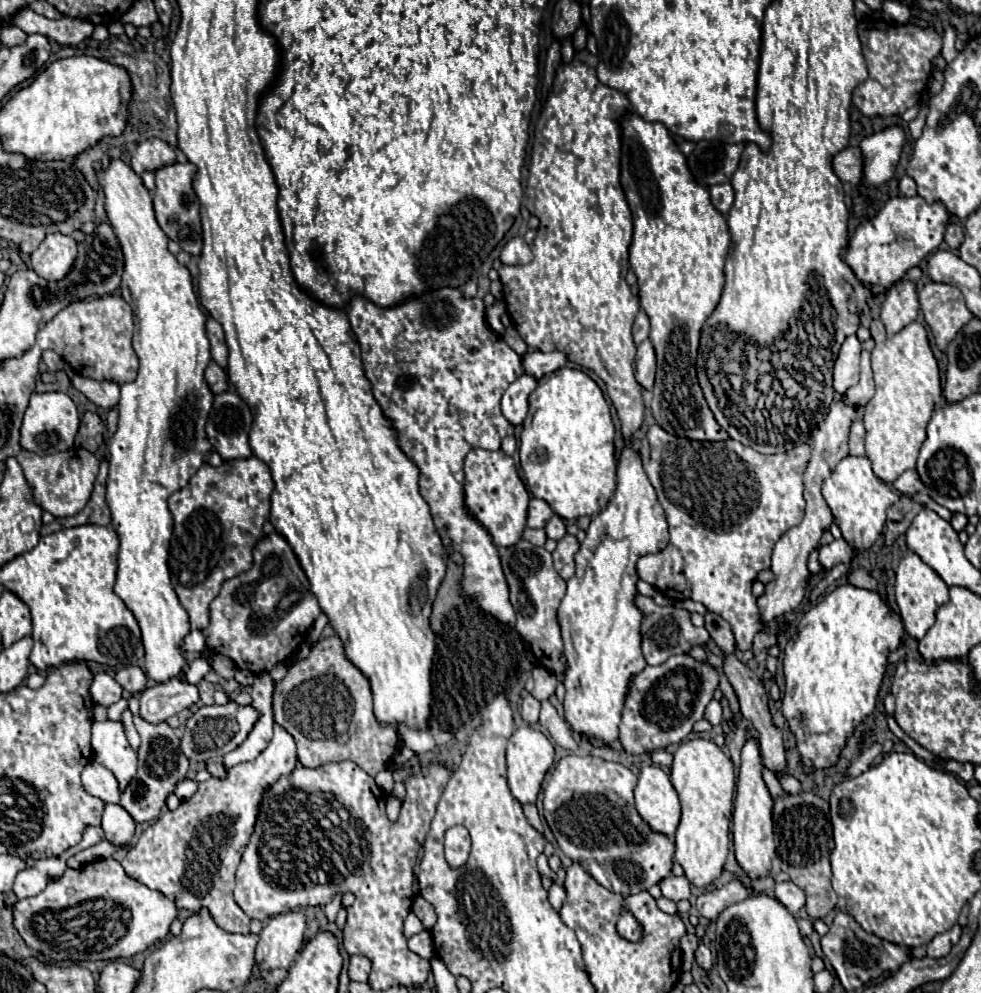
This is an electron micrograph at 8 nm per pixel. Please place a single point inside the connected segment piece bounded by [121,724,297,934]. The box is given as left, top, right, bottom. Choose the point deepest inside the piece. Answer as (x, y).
(207, 833)

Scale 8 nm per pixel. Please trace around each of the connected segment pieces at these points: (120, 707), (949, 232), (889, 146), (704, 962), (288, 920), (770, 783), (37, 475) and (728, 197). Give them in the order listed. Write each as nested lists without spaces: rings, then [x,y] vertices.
[[[121,698],[117,703],[108,708],[108,719],[113,721],[120,720],[125,709],[128,709],[128,701],[125,698]]]
[[[955,222],[947,224],[947,230],[945,230],[945,242],[951,246],[951,248],[959,248],[959,244],[963,242],[963,228]]]
[[[899,126],[885,128],[873,136],[863,138],[863,182],[867,186],[881,186],[893,178],[895,166],[901,156],[905,134]]]
[[[699,944],[699,948],[695,950],[695,960],[697,960],[697,964],[699,964],[703,970],[711,970],[711,966],[713,966],[711,950],[709,950],[707,946],[703,946],[703,944]]]
[[[293,910],[273,916],[259,934],[259,944],[255,952],[257,966],[263,972],[275,968],[289,968],[305,944],[305,932],[305,914]]]
[[[763,770],[763,778],[765,778],[765,784],[767,784],[767,788],[769,788],[769,792],[771,792],[771,796],[773,798],[779,798],[779,796],[783,796],[783,794],[787,794],[783,788],[781,788],[781,784],[779,784],[779,780],[775,778],[775,774],[771,772],[771,770]]]
[[[71,448],[67,452],[51,454],[51,456],[37,456],[35,452],[21,450],[17,456],[23,474],[27,482],[33,486],[33,500],[43,506],[43,510],[51,512],[55,518],[67,518],[75,516],[83,510],[91,496],[91,480],[95,482],[95,476],[99,472],[99,460],[83,450],[83,448]]]
[[[727,182],[727,184],[715,184],[715,188],[709,188],[709,194],[711,194],[713,206],[715,206],[721,214],[727,214],[729,208],[733,206],[733,200],[735,200],[733,186],[731,186],[729,182]]]

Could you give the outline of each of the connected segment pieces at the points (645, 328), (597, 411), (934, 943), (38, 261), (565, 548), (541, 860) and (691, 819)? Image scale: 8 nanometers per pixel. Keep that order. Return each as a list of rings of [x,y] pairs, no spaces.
[[[641,310],[633,324],[633,340],[635,340],[635,344],[641,344],[647,338],[649,338],[649,316]]]
[[[565,366],[551,374],[545,374],[537,382],[537,388],[529,398],[529,408],[535,408],[535,412],[531,420],[523,424],[519,436],[519,460],[531,494],[547,500],[547,504],[551,504],[551,510],[565,520],[597,514],[601,508],[605,508],[617,484],[613,444],[615,428],[601,388],[583,370]]]
[[[955,924],[951,930],[935,936],[935,938],[927,944],[927,956],[929,956],[929,958],[947,956],[949,950],[959,942],[959,936],[961,936],[961,926],[959,926],[959,924]]]
[[[49,234],[31,254],[31,268],[45,280],[61,280],[77,256],[77,242],[71,236]]]
[[[565,536],[563,540],[559,540],[559,546],[557,550],[553,552],[553,564],[555,564],[555,570],[561,574],[561,578],[569,580],[573,574],[575,574],[575,552],[579,550],[579,542],[575,536]]]
[[[542,853],[538,856],[537,867],[538,867],[537,869],[538,869],[539,873],[542,877],[547,876],[548,878],[551,878],[551,880],[554,880],[554,882],[556,881],[557,875],[549,867],[548,858],[544,853]]]
[[[693,738],[685,740],[677,752],[673,754],[673,764],[671,764],[671,784],[679,794],[681,800],[681,822],[675,834],[675,858],[685,870],[685,878],[703,888],[711,884],[713,880],[719,878],[727,850],[729,850],[729,822],[731,822],[731,810],[733,810],[733,794],[735,794],[735,768],[729,756],[723,754],[723,750],[707,738]]]

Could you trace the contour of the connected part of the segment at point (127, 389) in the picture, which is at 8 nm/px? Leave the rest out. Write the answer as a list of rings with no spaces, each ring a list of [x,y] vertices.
[[[113,160],[109,164],[107,170],[101,170],[99,172],[99,184],[105,192],[105,210],[107,210],[107,218],[111,222],[111,226],[115,228],[115,234],[121,242],[121,248],[123,248],[123,254],[125,254],[125,272],[123,272],[123,280],[121,280],[121,296],[125,298],[125,302],[131,304],[133,308],[133,320],[135,320],[135,334],[133,334],[133,348],[139,356],[139,374],[137,374],[137,380],[127,384],[127,386],[121,386],[121,400],[119,400],[119,426],[117,426],[117,432],[113,434],[111,438],[111,446],[109,446],[109,452],[111,452],[111,458],[109,458],[109,478],[107,478],[107,504],[111,508],[111,514],[113,514],[113,530],[117,532],[119,540],[121,540],[121,546],[119,546],[119,570],[117,570],[117,582],[115,582],[115,594],[125,602],[125,606],[133,612],[133,616],[137,618],[139,626],[141,626],[141,634],[143,634],[143,646],[145,646],[145,670],[147,670],[147,676],[153,678],[155,682],[159,684],[167,684],[167,680],[171,678],[177,678],[183,674],[187,662],[185,662],[185,652],[183,652],[183,638],[191,632],[191,626],[189,626],[189,620],[187,620],[187,612],[183,610],[183,606],[179,604],[179,598],[171,586],[171,580],[169,580],[169,566],[167,566],[167,558],[169,558],[169,540],[171,540],[171,532],[173,532],[173,518],[171,518],[171,512],[167,508],[167,498],[171,496],[171,490],[165,486],[165,484],[187,484],[189,478],[201,468],[201,464],[205,464],[209,460],[209,454],[211,454],[211,444],[207,442],[207,432],[205,432],[205,422],[207,422],[207,416],[211,412],[211,406],[213,406],[213,398],[215,394],[211,392],[207,380],[205,380],[205,370],[207,370],[207,364],[211,362],[211,352],[209,352],[209,340],[207,340],[207,330],[205,330],[205,322],[207,322],[207,316],[205,312],[201,310],[201,304],[197,300],[197,294],[193,290],[193,278],[189,274],[189,270],[185,266],[181,266],[177,262],[177,258],[167,250],[167,234],[159,228],[157,220],[155,220],[155,210],[153,210],[153,200],[151,200],[151,194],[147,192],[147,188],[143,186],[141,178],[121,160]]]

